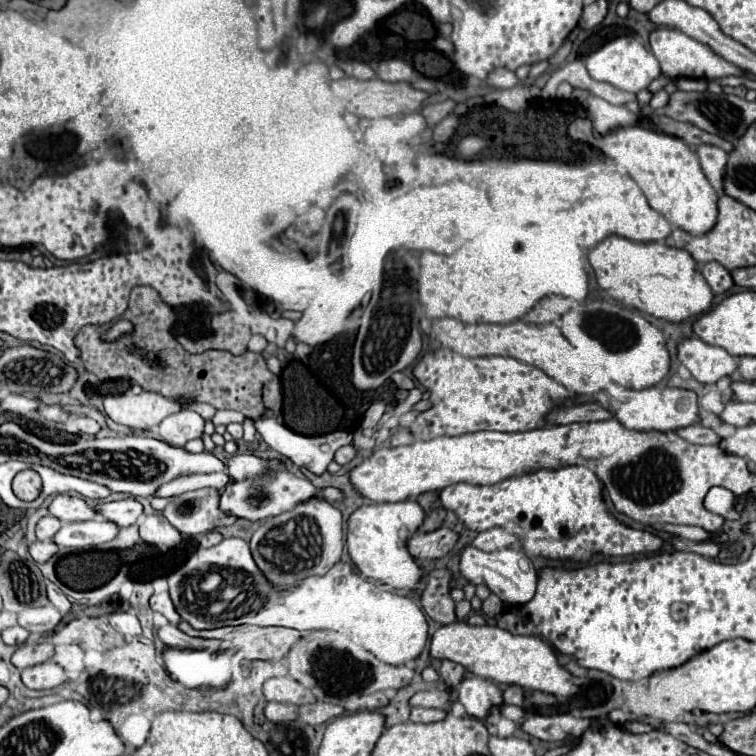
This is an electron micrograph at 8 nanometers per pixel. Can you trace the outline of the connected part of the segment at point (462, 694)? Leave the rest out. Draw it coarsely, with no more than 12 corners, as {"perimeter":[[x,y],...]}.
{"perimeter":[[464,678],[458,702],[466,714],[484,720],[502,692],[492,680]]}

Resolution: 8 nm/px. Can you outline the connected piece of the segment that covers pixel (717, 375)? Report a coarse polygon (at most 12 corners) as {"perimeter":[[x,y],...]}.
{"perimeter":[[696,336],[678,342],[678,360],[702,384],[736,372],[724,348]]}

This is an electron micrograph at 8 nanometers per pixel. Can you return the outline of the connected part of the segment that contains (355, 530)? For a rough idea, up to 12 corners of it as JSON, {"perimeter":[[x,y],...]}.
{"perimeter":[[414,500],[368,504],[348,518],[346,548],[366,578],[412,590],[422,572],[406,542]]}

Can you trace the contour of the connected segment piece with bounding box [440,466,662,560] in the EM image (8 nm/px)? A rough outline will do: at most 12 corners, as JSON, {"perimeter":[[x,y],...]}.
{"perimeter":[[586,466],[452,484],[466,528],[512,526],[526,554],[656,552],[612,518]]}

